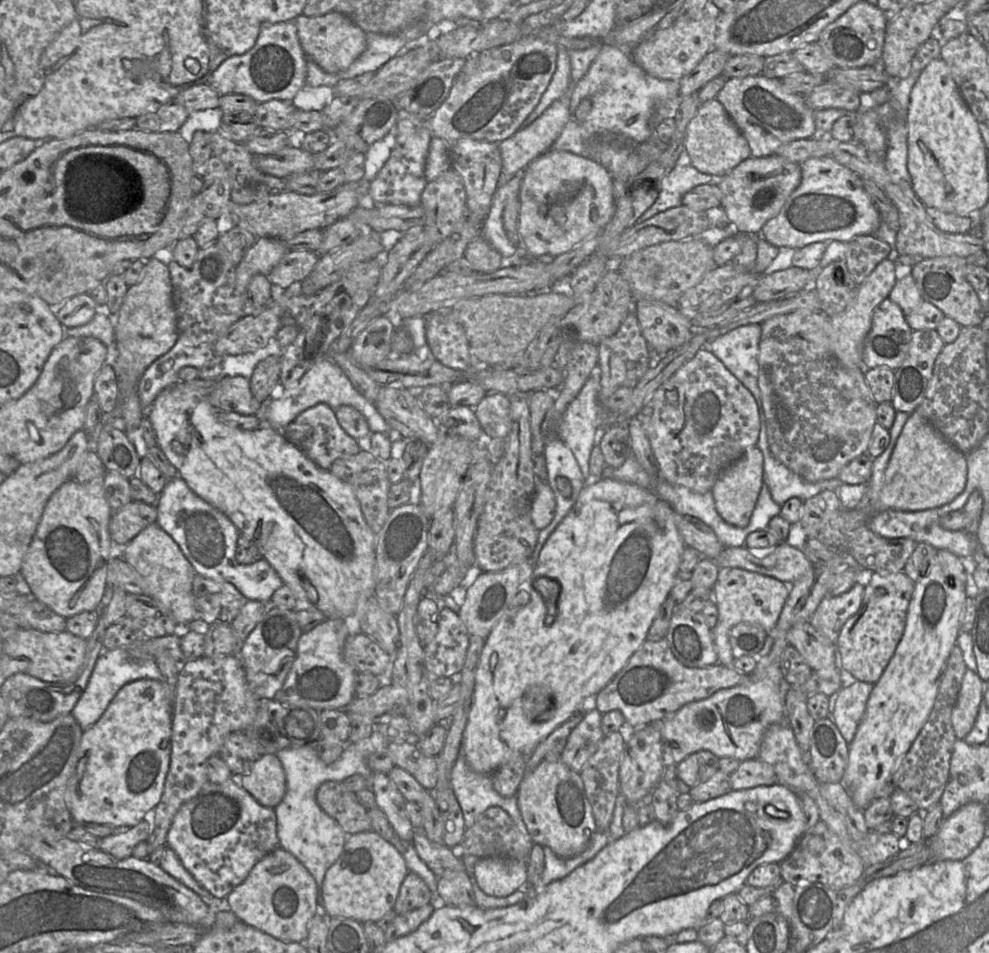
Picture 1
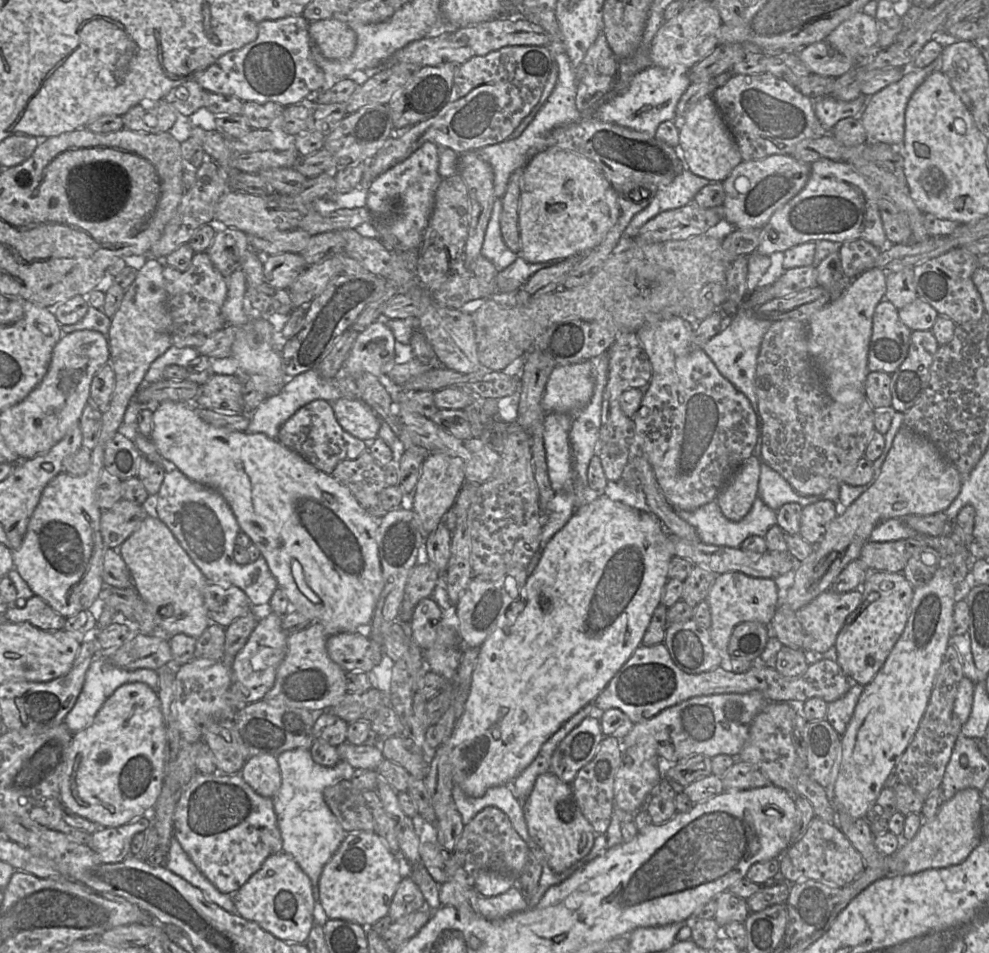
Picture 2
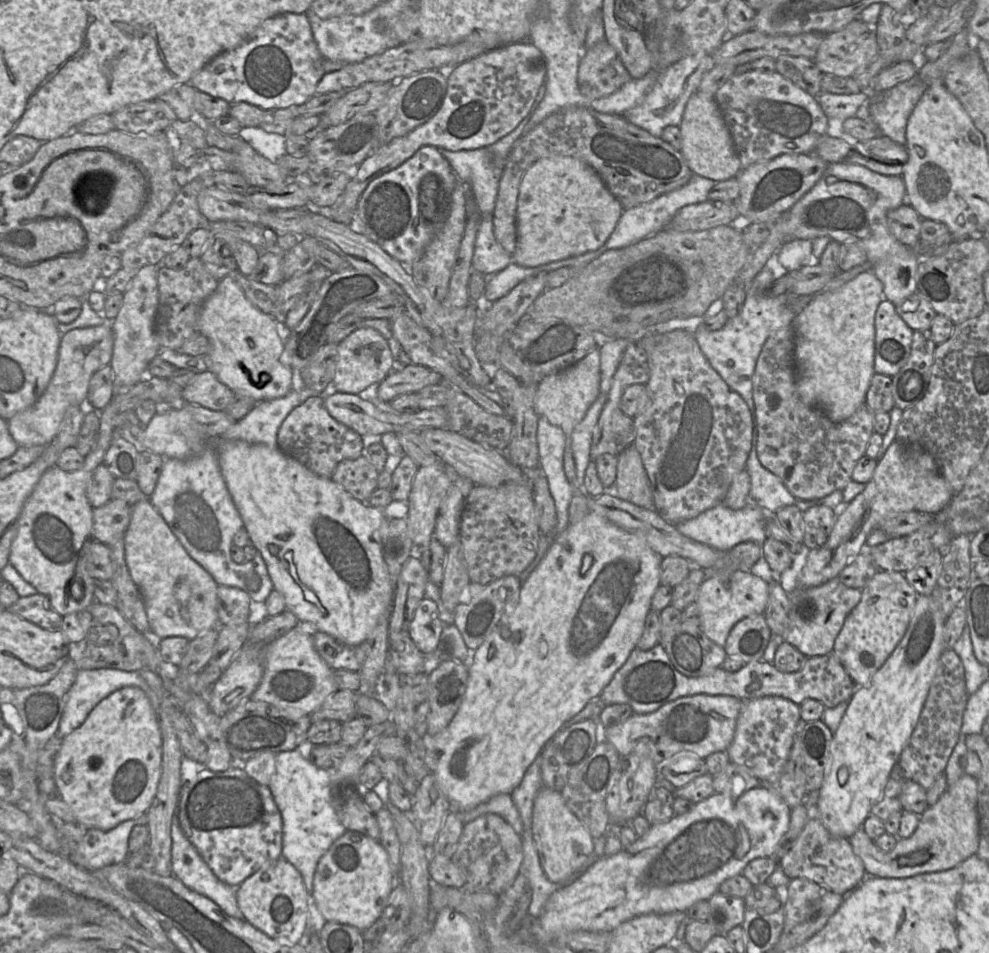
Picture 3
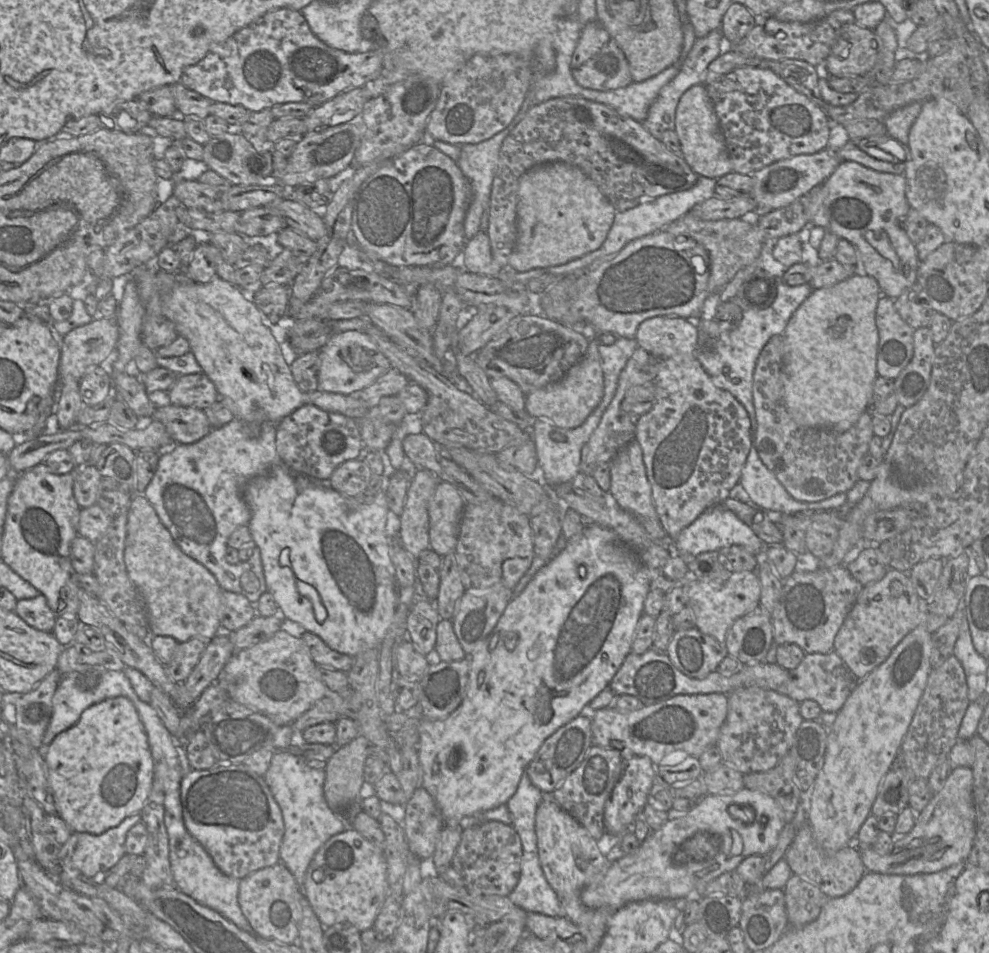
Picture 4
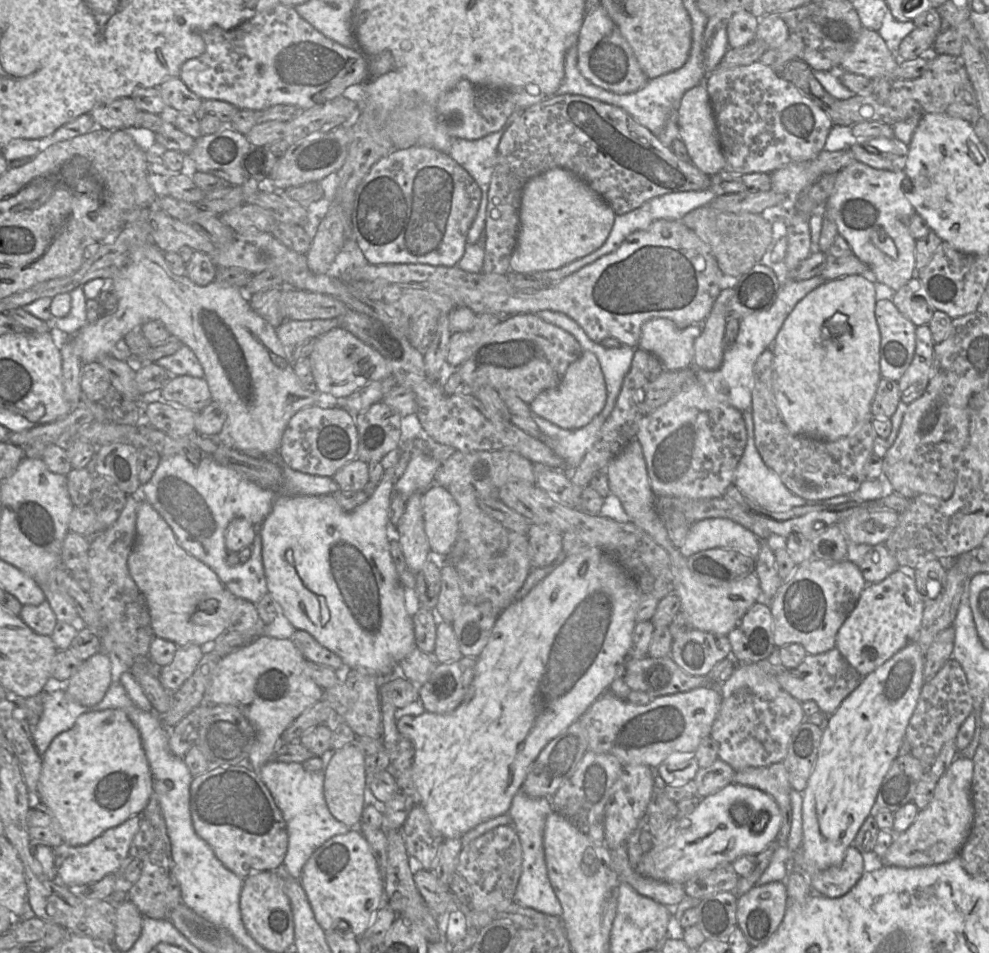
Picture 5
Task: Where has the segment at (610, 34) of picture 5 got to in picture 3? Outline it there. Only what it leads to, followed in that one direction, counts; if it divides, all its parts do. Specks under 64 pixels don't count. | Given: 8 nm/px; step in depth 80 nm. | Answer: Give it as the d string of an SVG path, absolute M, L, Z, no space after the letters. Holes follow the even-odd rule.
M604 39L586 49L579 61L578 87L589 99L598 99L619 89L630 75L616 50Z

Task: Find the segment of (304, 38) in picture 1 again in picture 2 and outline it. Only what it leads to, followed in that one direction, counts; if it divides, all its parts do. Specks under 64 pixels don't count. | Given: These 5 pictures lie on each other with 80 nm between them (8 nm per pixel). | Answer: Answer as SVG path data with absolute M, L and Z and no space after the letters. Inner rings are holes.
M322 19L309 23L309 35L322 55L330 60L350 57L357 44L354 30L337 19Z

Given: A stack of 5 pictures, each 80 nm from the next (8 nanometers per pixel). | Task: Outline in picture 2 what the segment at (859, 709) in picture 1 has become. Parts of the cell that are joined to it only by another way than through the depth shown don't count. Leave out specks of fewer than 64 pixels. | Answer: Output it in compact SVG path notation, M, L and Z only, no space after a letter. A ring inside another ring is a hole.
M853 683L845 695L828 703L825 719L840 736L845 733L863 690L864 686Z

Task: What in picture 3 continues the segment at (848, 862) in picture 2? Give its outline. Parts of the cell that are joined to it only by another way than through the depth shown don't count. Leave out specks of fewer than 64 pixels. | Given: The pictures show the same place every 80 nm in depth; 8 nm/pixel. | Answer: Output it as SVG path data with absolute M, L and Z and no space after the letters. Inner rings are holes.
M818 818L808 819L794 845L780 859L779 866L791 880L804 878L843 896L853 891L866 877L864 864L853 851L849 839L830 834Z

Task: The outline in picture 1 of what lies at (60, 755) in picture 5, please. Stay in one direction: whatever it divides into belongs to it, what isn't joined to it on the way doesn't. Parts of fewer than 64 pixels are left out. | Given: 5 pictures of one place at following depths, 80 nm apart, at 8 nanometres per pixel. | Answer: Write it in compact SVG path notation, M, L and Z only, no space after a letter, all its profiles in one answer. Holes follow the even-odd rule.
M139 679L124 685L112 699L105 712L91 727L83 730L79 757L67 781L64 793L66 806L75 824L96 823L112 827L131 827L142 821L146 813L155 808L161 799L169 769L171 753L172 716L176 687L171 687L164 679Z

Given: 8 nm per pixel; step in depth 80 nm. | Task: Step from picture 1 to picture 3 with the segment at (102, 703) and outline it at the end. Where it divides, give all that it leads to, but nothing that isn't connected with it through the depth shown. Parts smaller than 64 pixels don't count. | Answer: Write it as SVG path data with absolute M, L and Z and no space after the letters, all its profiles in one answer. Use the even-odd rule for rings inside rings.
M98 668L91 670L78 670L76 679L65 696L65 706L59 722L57 736L63 738L78 728L85 721L91 710L112 692L127 686L141 688L149 697L154 710L157 713L161 705L161 699L146 683L138 671L124 671L111 668Z

